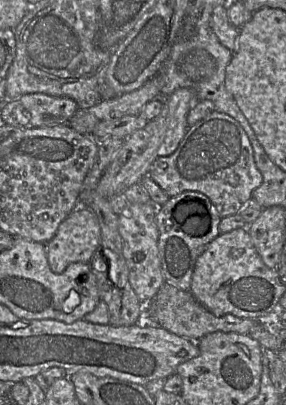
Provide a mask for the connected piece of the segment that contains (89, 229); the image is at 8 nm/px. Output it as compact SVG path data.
M77 207L58 227L55 236L46 245L50 269L55 274L61 274L74 262L90 263L101 242L101 228L96 214L88 207Z

